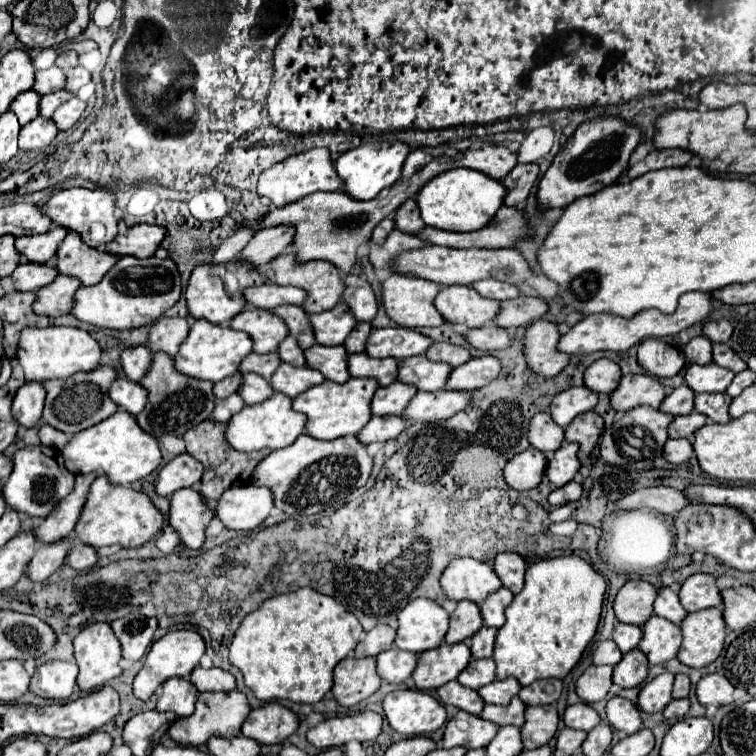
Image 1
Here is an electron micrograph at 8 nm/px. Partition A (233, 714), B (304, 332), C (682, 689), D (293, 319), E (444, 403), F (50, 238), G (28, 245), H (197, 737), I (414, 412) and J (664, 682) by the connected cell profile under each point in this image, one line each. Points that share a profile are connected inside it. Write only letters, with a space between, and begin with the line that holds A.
A H
B D
C
E I
F G
J

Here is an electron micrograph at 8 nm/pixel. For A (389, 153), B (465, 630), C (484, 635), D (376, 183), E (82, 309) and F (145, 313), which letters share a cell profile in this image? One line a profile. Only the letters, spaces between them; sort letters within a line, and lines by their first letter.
A D
B
C
E F

